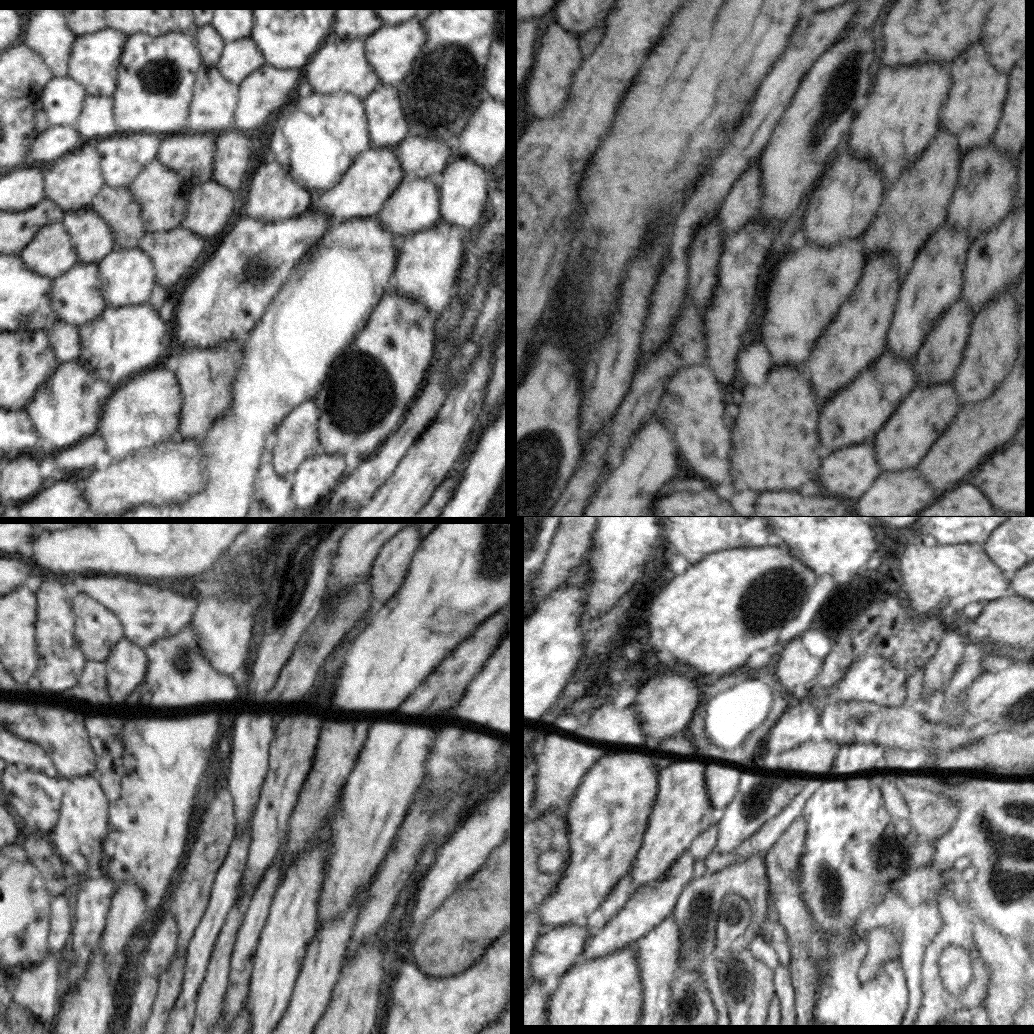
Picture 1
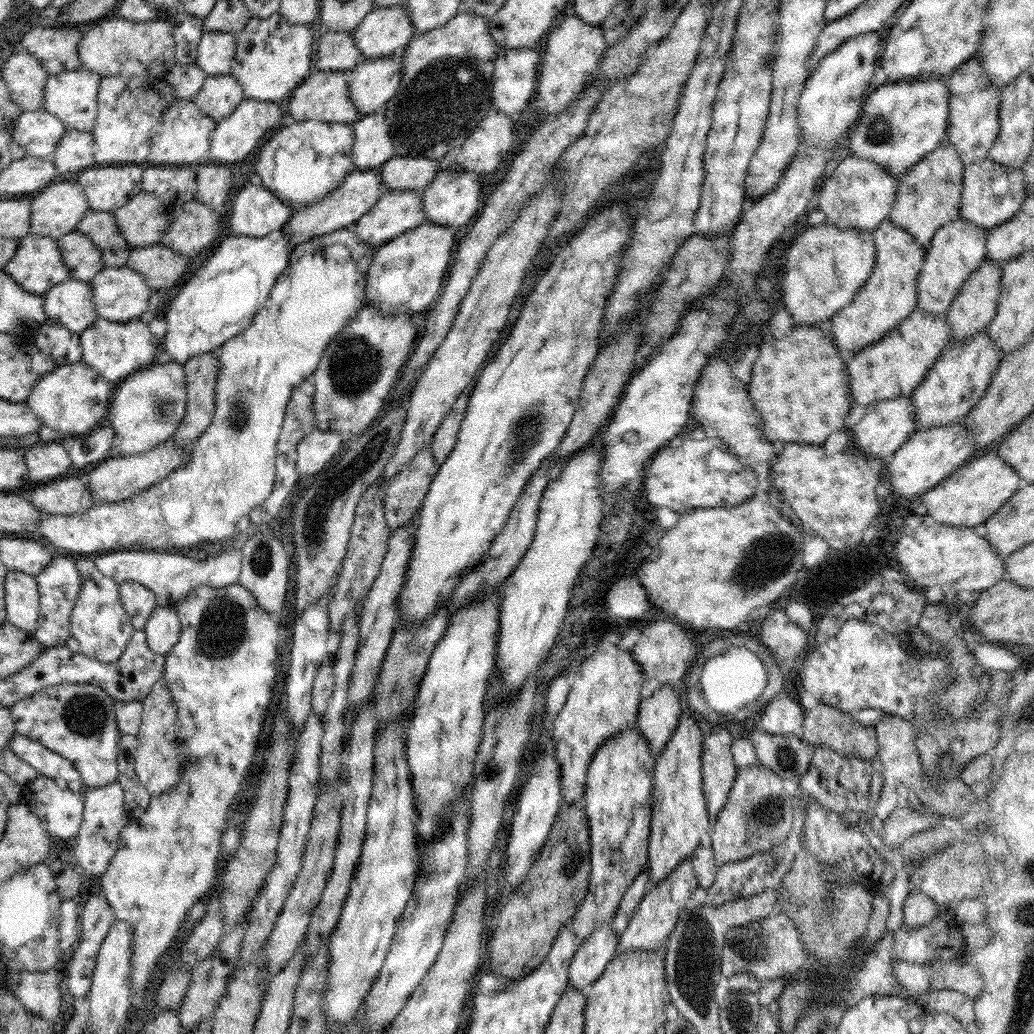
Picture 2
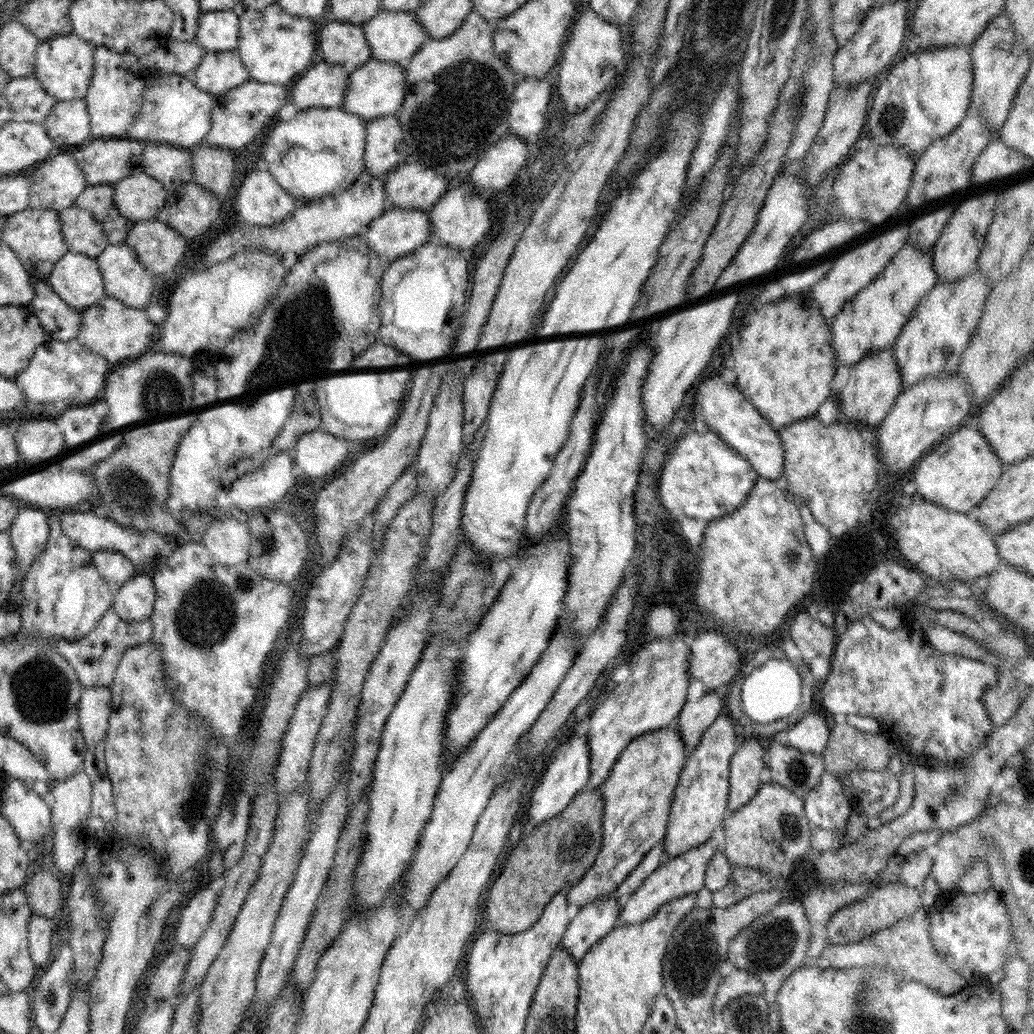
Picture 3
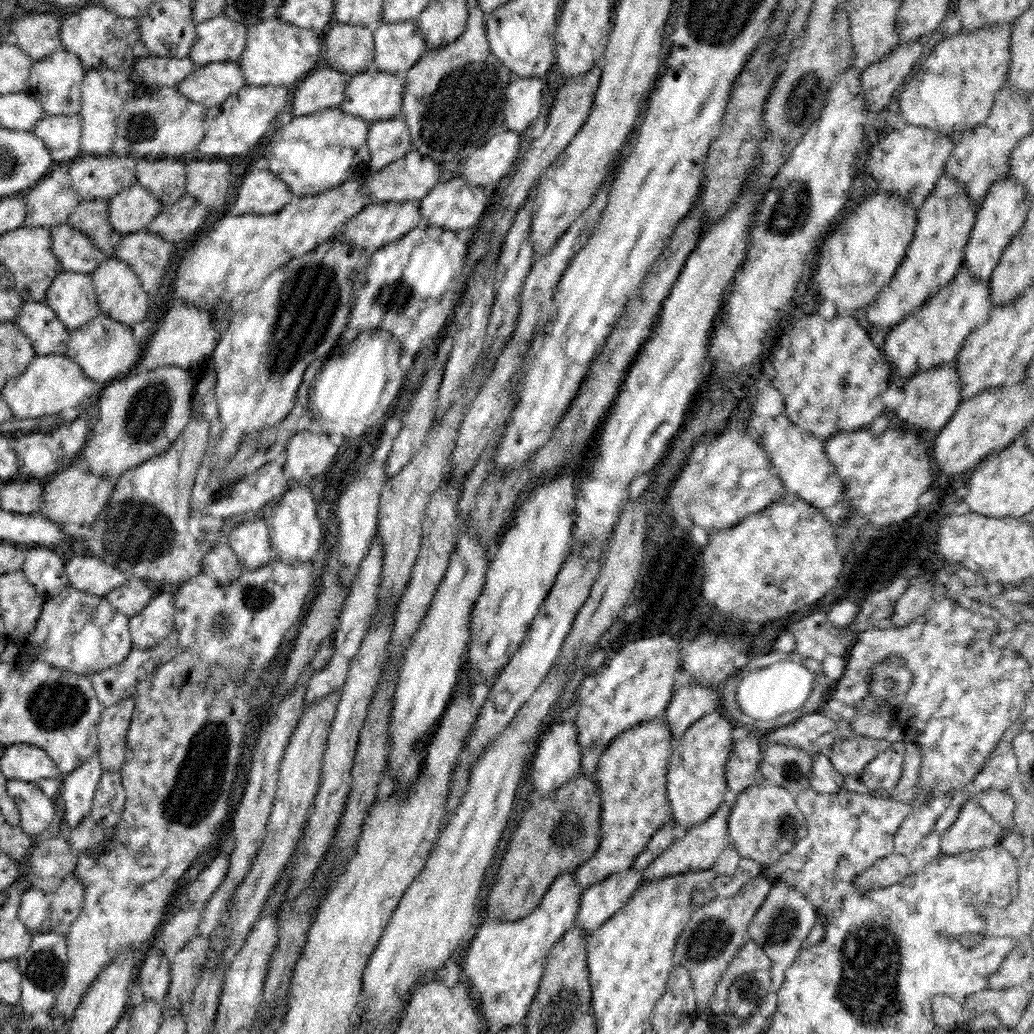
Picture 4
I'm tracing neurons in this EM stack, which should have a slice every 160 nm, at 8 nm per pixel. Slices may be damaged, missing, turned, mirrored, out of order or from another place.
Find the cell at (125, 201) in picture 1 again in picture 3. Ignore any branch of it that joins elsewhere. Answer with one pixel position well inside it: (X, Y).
(99, 200)

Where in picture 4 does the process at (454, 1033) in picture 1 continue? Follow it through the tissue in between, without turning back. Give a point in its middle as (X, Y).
(507, 961)

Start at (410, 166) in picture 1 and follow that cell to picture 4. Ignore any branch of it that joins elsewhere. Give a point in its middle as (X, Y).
(410, 179)

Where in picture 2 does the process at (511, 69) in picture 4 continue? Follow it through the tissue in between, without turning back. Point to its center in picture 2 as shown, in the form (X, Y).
(533, 8)

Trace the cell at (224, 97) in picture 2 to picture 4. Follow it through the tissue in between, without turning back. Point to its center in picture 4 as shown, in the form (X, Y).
(212, 84)

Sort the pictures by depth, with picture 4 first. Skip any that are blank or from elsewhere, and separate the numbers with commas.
4, 3, 2, 1

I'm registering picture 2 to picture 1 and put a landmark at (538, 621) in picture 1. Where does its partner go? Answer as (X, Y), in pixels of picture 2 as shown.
(516, 583)

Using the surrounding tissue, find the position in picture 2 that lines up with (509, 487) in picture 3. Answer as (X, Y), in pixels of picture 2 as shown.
(493, 470)

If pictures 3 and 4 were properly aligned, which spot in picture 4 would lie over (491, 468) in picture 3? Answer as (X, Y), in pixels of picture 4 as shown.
(485, 455)

